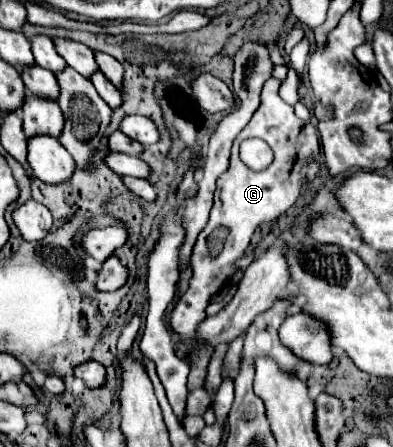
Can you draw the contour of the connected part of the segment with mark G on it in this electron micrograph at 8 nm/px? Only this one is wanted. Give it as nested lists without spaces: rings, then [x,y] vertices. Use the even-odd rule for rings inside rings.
[[[274,77],[266,81],[262,88],[260,107],[252,115],[252,121],[244,127],[244,131],[240,131],[240,135],[234,139],[230,165],[224,171],[224,175],[220,175],[220,179],[216,181],[214,207],[210,211],[210,219],[206,227],[200,231],[192,251],[194,275],[190,279],[190,289],[178,301],[170,317],[170,327],[180,337],[194,339],[196,325],[206,317],[204,309],[208,305],[208,299],[220,289],[224,289],[226,281],[230,281],[232,265],[244,255],[254,229],[268,219],[278,219],[290,205],[294,205],[302,191],[302,185],[306,183],[302,167],[308,161],[320,161],[320,137],[316,125],[312,125],[310,119],[306,123],[300,123],[302,119],[294,115],[294,107],[286,105],[278,95],[280,85],[282,81]],[[248,137],[264,139],[274,151],[274,161],[268,169],[252,171],[240,161],[238,147]]]

